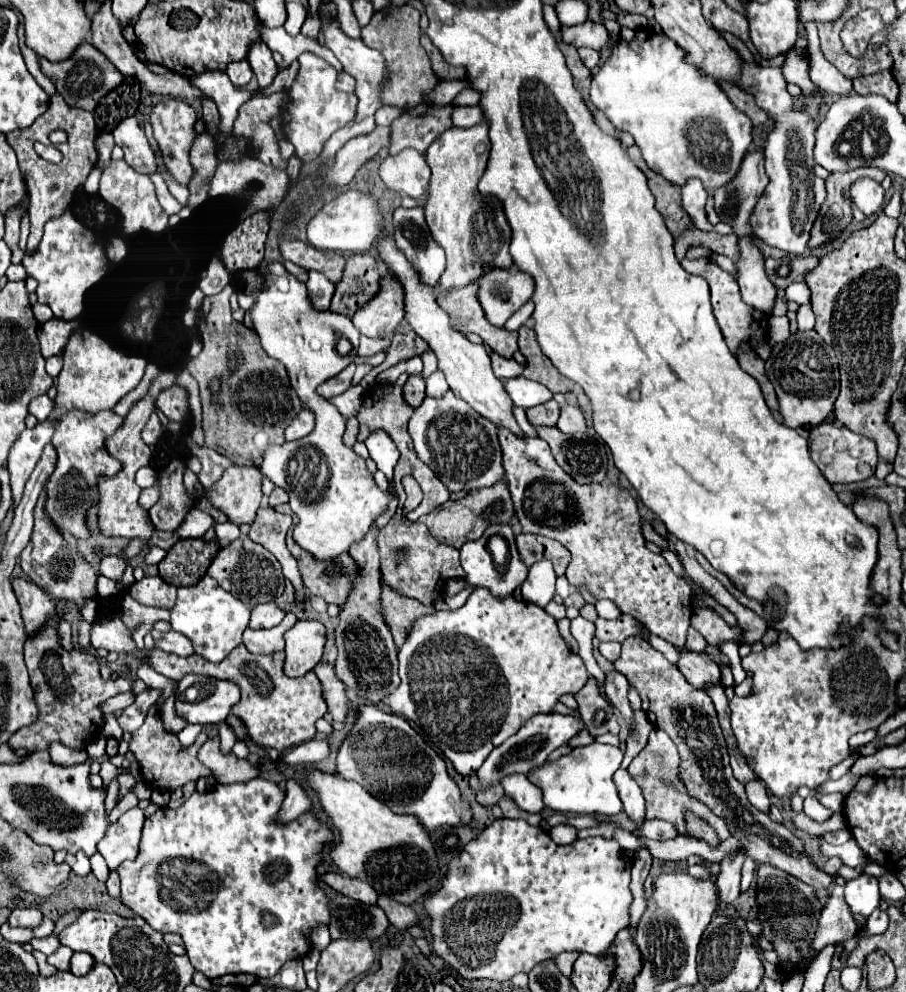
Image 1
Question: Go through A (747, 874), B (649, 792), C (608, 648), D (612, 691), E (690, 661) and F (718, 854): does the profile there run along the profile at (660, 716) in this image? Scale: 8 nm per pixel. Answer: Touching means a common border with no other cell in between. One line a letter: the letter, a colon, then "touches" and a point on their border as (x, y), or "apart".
A: touches (752, 858)
B: touches (699, 799)
C: touches (620, 652)
D: touches (624, 676)
E: touches (687, 679)
F: touches (738, 841)

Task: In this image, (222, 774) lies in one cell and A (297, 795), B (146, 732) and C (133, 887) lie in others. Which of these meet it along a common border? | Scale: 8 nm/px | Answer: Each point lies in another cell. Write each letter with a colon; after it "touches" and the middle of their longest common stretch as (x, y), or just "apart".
A: apart
B: touches (198, 756)
C: touches (238, 781)

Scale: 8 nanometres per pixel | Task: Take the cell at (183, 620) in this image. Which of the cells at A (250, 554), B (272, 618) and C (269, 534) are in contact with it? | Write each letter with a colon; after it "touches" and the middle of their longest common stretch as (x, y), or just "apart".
A: touches (228, 591)
B: touches (249, 617)
C: apart

